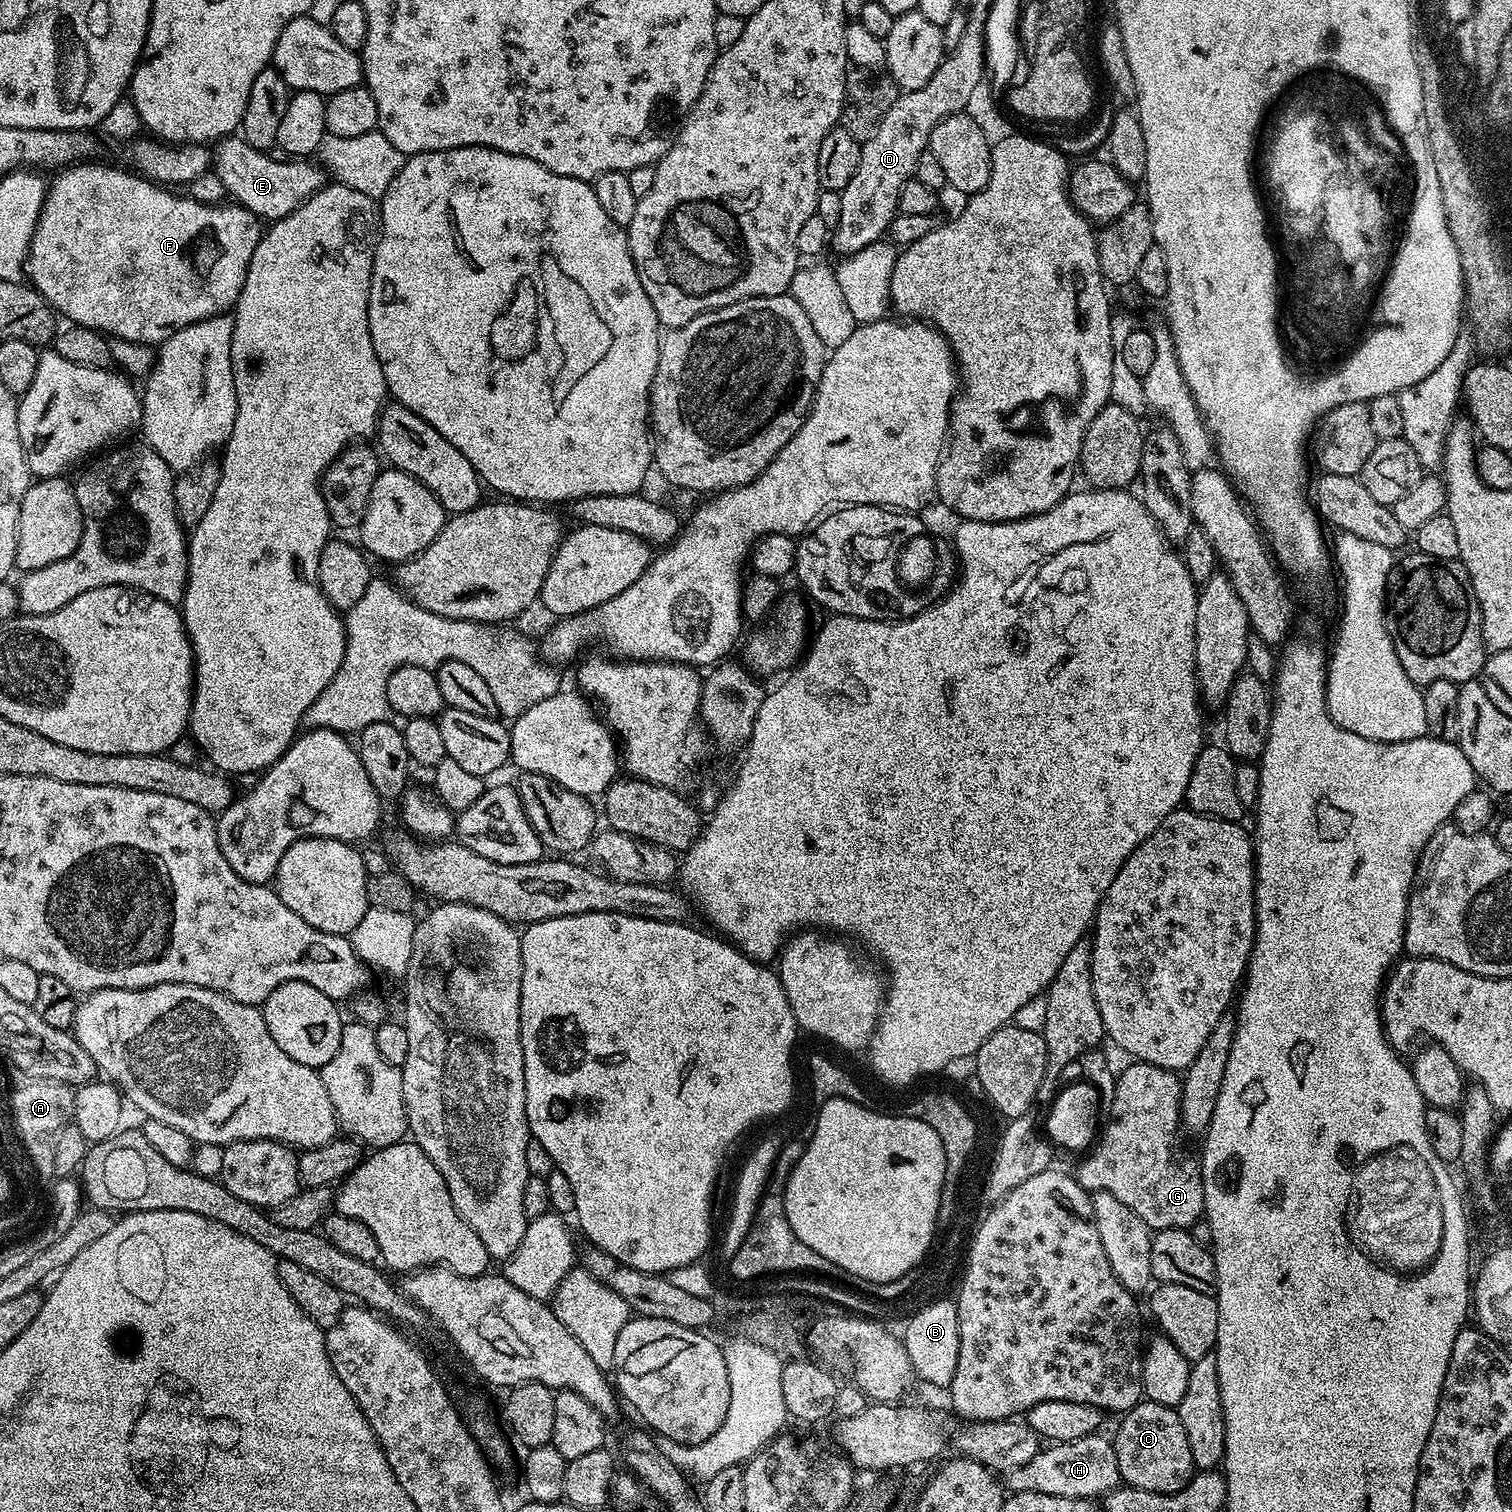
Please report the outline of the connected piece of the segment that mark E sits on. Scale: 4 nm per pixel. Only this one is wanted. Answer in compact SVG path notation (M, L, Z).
M236 134L215 141L211 156L211 171L222 178L222 186L226 186L228 196L264 222L291 216L299 204L306 203L326 183L325 169L319 163L311 164L313 161L308 158L275 160L272 154L250 146Z

